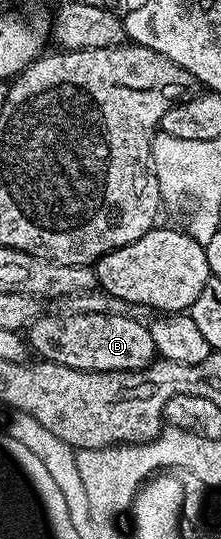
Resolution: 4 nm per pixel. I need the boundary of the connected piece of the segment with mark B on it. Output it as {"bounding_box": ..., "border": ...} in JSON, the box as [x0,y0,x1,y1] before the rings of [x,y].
{"bounding_box":[25,310,157,372],"border":[[[119,310],[112,312],[72,312],[67,316],[40,315],[31,321],[25,332],[25,340],[36,357],[52,360],[54,364],[69,366],[82,372],[138,372],[156,359],[157,353],[151,329],[146,323],[122,316]]]}

